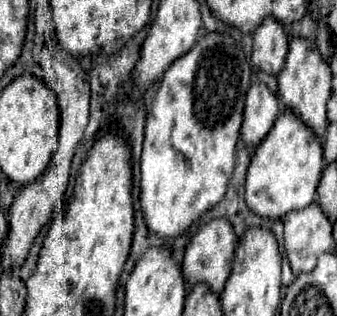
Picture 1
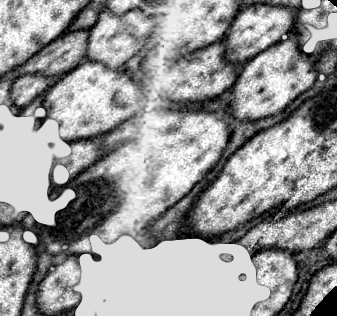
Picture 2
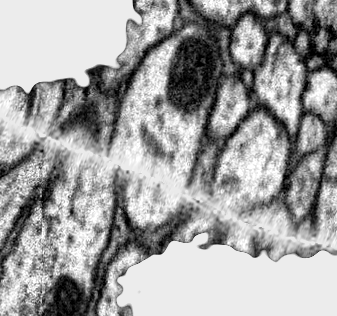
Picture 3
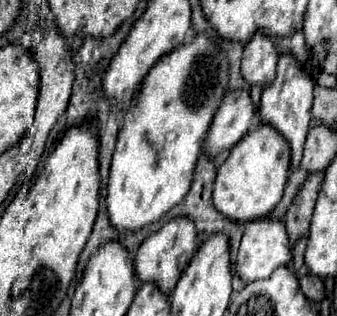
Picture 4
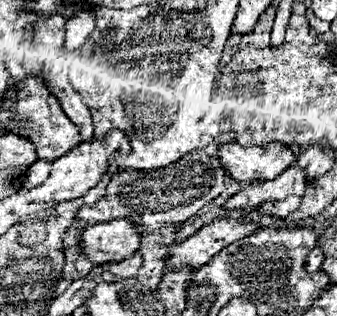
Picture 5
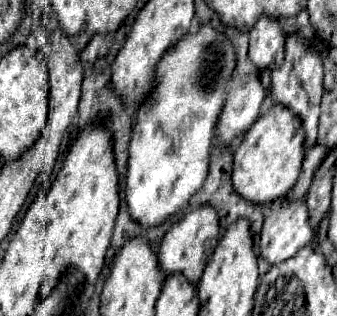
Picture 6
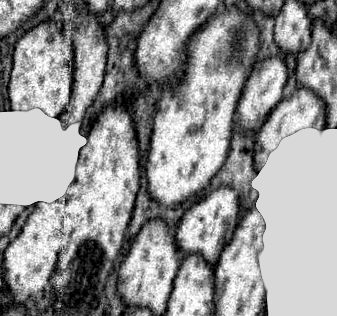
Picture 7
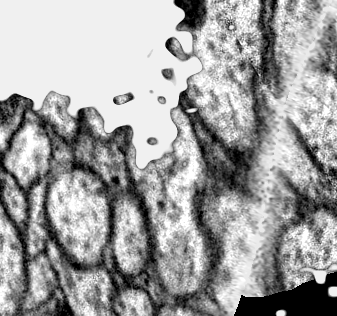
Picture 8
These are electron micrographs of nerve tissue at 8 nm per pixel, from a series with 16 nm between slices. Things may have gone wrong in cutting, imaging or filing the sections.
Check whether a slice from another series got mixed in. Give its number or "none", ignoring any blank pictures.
5

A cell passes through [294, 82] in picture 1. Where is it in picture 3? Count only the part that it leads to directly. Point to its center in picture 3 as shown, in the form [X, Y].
[279, 82]

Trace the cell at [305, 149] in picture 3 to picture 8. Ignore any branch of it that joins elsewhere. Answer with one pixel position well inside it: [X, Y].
[41, 283]

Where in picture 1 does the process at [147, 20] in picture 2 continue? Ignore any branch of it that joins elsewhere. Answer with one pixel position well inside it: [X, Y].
[308, 233]

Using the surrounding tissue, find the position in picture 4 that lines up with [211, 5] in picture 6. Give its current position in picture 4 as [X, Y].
[207, 19]

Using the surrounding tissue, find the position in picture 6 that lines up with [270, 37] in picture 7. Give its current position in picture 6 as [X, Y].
[244, 56]

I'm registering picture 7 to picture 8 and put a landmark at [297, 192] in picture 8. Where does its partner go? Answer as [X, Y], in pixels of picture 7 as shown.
[104, 35]

